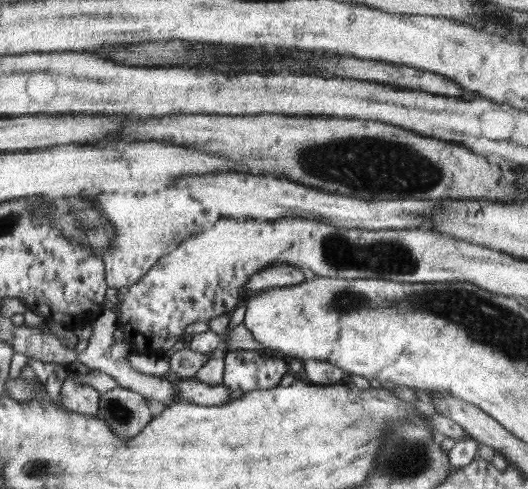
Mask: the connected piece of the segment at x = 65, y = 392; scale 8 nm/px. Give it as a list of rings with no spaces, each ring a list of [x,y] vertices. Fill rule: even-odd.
[[[70,370],[65,377],[60,394],[63,408],[78,414],[98,415],[100,394],[92,386],[78,383]]]

